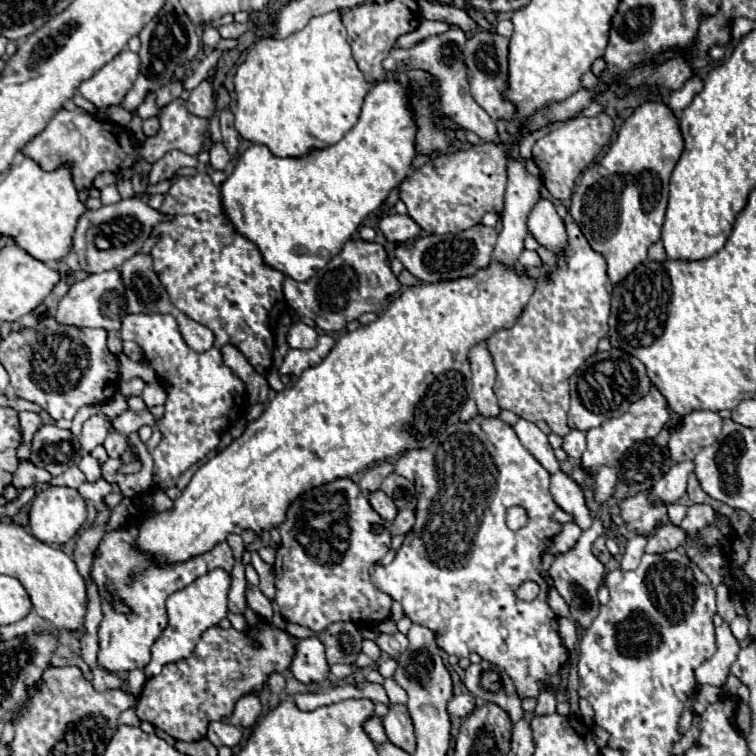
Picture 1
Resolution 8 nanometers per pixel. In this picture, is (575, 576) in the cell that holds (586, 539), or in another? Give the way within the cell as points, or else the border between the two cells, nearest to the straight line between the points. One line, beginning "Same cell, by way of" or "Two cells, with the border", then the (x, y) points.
Same cell, by way of (579, 572)

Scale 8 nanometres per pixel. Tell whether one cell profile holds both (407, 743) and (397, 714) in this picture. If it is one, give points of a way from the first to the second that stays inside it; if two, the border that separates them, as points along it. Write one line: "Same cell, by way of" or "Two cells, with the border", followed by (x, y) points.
Same cell, by way of (406, 744), (393, 720)

